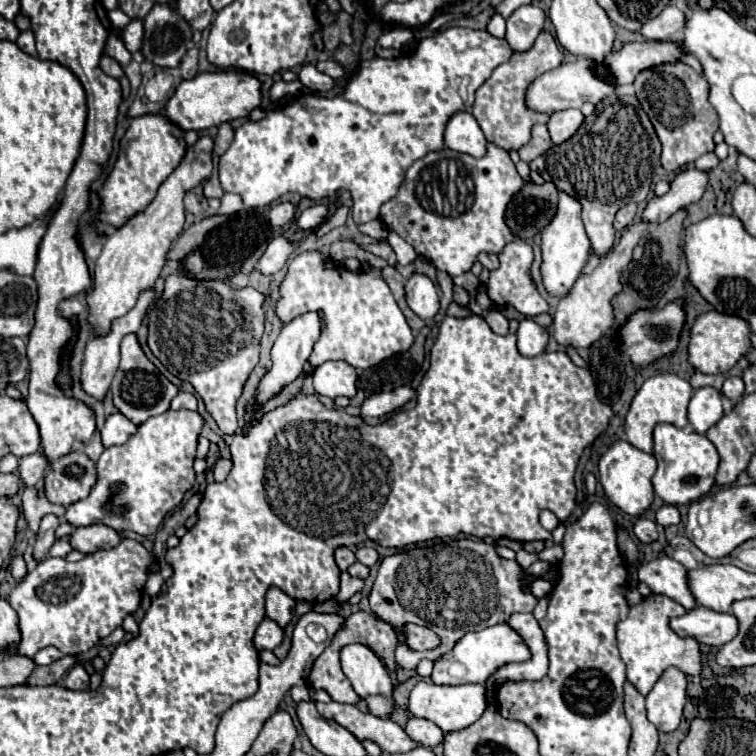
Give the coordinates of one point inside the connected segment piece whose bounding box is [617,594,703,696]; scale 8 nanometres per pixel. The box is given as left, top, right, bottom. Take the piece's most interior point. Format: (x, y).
(648, 647)

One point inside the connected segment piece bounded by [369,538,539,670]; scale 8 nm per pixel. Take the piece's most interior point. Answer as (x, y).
(461, 586)

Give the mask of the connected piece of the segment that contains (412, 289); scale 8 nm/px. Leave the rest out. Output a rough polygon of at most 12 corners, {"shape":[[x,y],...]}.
{"shape":[[413,274],[405,286],[409,308],[431,320],[439,294],[427,276]]}

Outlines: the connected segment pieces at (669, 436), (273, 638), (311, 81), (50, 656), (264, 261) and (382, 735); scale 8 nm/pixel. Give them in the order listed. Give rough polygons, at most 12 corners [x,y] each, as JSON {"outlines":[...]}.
{"outlines":[[[657,424],[653,488],[687,504],[715,484],[707,436]],[[263,620],[255,632],[255,648],[273,650],[283,640],[283,628]],[[311,62],[299,78],[311,90],[331,90],[335,80],[319,72]],[[43,648],[35,654],[35,664],[45,666],[63,656],[57,648]],[[285,236],[271,240],[257,268],[265,274],[281,270],[299,242]],[[315,702],[359,740],[383,752],[409,752],[415,744],[393,720],[359,712],[351,704]]]}

